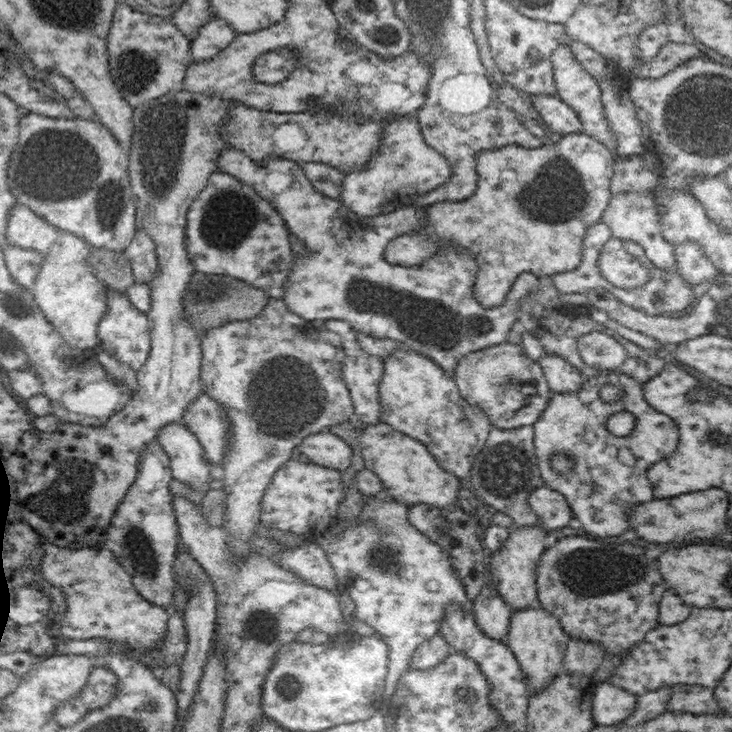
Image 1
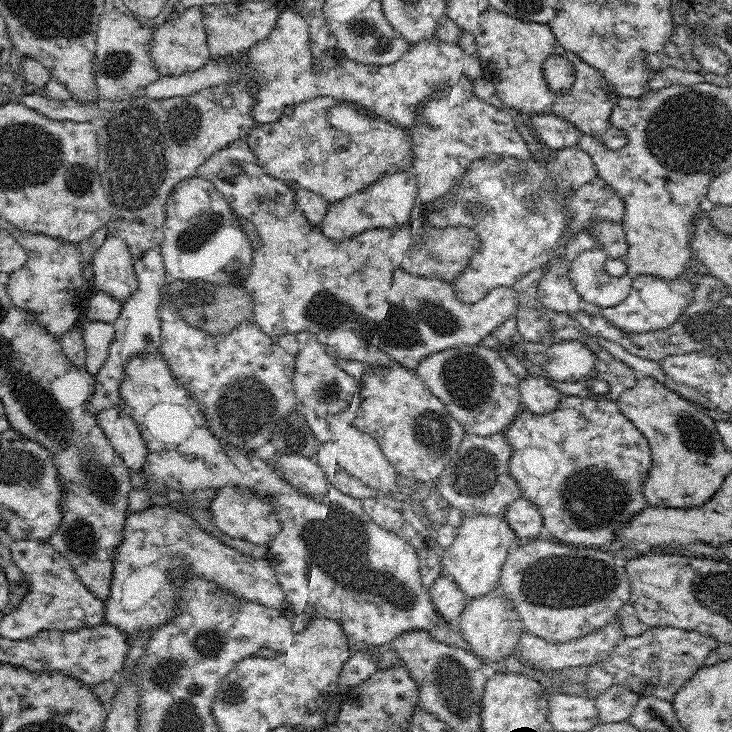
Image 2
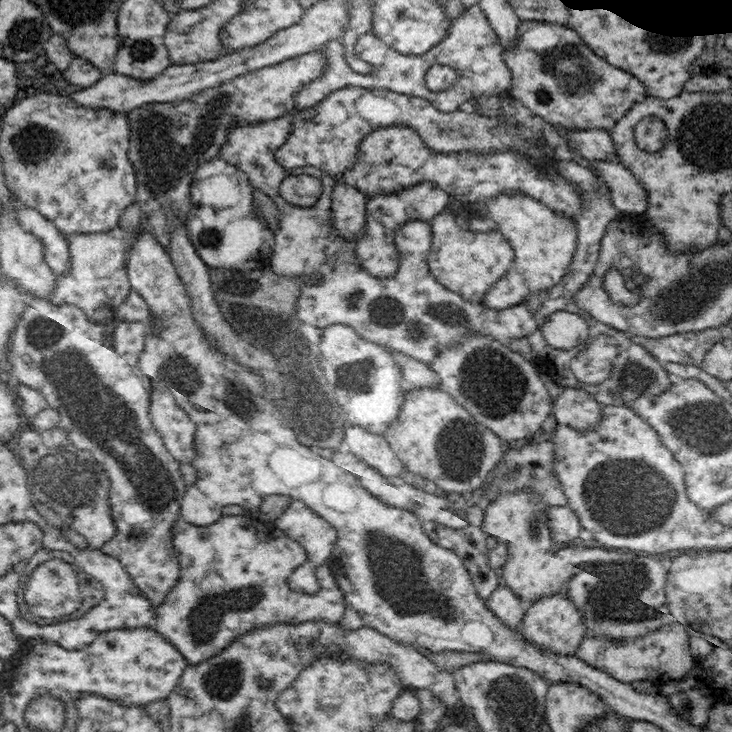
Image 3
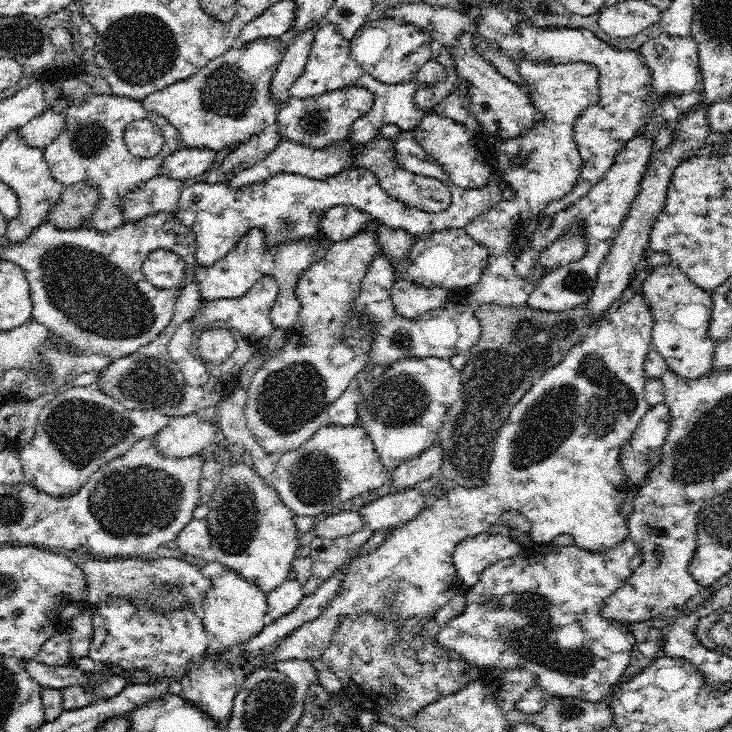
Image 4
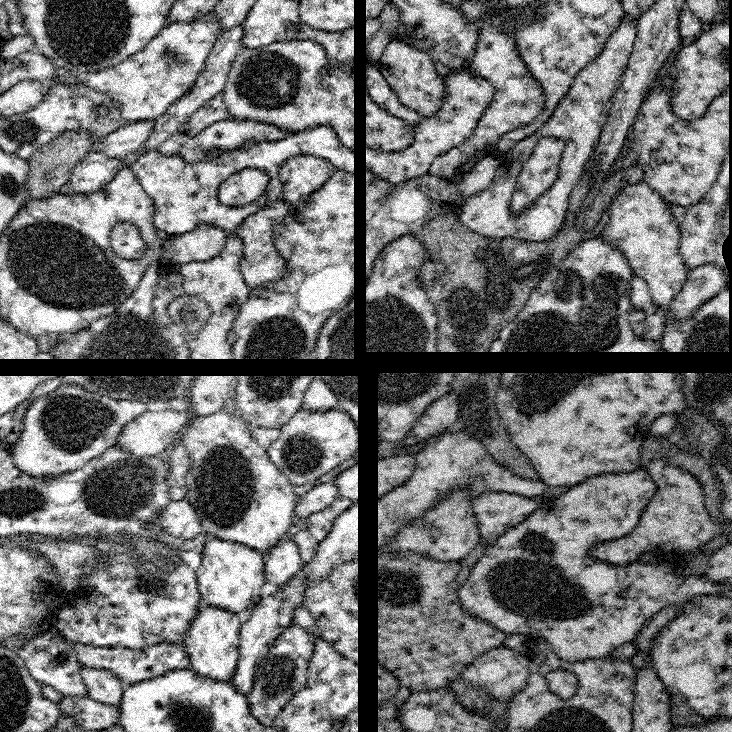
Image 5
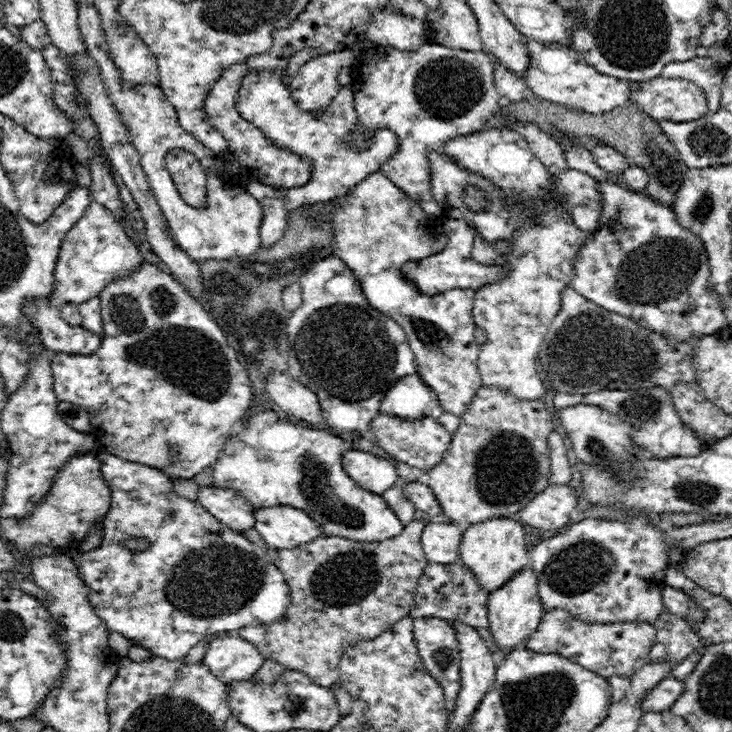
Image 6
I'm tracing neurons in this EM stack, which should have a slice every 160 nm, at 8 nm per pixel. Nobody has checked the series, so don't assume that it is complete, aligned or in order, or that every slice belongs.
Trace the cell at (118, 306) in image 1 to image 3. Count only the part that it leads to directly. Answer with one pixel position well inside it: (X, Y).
(129, 337)

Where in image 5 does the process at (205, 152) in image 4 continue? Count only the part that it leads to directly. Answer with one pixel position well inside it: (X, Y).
(129, 139)

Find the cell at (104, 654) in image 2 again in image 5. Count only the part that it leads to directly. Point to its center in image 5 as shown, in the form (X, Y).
(704, 656)

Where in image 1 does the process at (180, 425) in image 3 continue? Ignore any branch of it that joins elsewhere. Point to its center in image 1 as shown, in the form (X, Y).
(190, 465)

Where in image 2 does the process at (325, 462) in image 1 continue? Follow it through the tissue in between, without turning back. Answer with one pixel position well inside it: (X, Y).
(307, 475)

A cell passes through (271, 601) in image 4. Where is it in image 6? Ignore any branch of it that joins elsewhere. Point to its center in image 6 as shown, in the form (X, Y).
(440, 542)

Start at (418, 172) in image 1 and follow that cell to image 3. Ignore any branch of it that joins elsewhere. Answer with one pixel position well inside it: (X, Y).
(376, 249)

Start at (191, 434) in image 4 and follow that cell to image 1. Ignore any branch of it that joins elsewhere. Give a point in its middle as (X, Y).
(562, 377)

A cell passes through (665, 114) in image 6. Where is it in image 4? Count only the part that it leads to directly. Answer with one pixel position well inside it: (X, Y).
(43, 130)

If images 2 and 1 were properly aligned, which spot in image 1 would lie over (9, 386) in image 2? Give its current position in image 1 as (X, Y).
(47, 389)

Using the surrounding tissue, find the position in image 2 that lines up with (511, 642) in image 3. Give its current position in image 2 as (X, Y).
(452, 621)

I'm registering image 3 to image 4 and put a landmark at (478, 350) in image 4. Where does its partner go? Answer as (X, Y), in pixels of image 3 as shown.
(306, 315)

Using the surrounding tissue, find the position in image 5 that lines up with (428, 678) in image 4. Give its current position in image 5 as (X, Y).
(451, 637)

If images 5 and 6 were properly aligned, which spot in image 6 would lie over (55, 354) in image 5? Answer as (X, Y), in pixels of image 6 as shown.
(664, 361)

